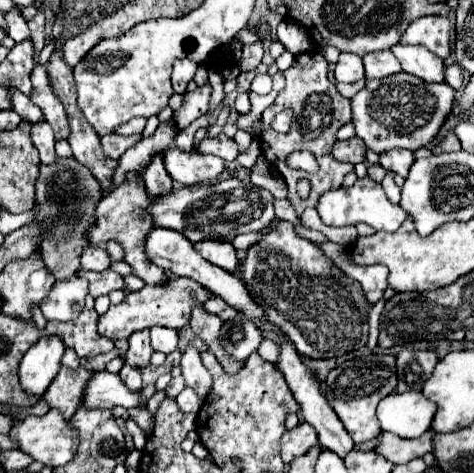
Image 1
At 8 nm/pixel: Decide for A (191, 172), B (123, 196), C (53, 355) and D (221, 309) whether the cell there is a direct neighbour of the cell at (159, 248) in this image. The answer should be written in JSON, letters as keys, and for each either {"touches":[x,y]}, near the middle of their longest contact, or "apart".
{"A":"apart","B":{"touches":[145,253]},"C":"apart","D":{"touches":[226,302]}}

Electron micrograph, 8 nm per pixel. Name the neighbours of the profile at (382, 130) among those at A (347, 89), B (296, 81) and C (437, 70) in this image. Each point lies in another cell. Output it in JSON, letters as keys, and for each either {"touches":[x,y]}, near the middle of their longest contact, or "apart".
{"A":{"touches":[359,90]},"B":{"touches":[351,110]},"C":{"touches":[422,78]}}

